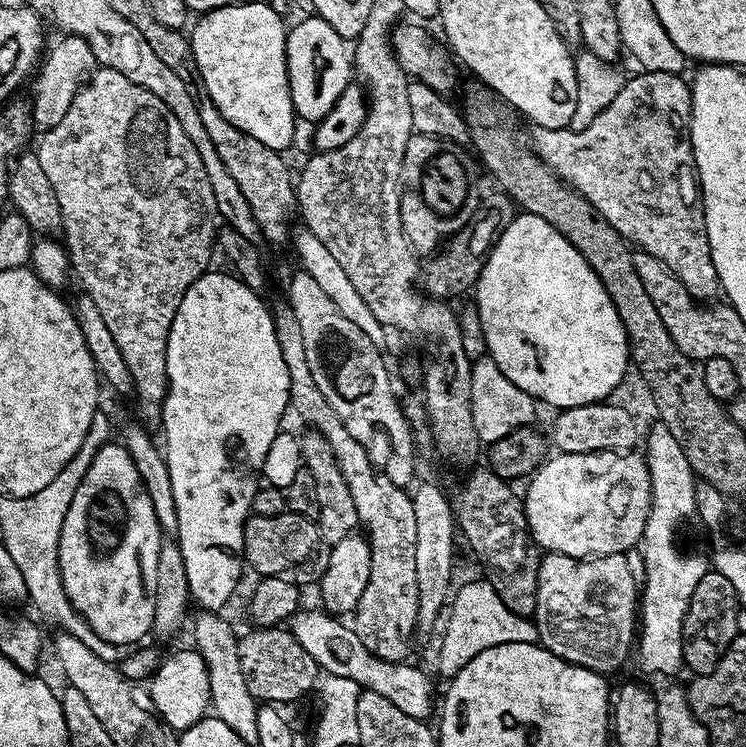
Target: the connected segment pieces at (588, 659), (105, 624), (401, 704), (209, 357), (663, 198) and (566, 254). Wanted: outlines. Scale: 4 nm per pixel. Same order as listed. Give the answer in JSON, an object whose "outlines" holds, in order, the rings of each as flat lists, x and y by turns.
{"outlines":[[[557,552,547,553,540,562,536,591,534,623,539,644,571,664,601,674,618,671,633,647,628,638,638,626,638,576,632,573,632,564,628,559,622,552,582,560]],[[119,442,102,445,98,454,94,454,94,462,90,462,90,470,86,470,86,478,82,478,82,486,78,486,78,491,74,493,70,510,66,510,66,522,62,522,58,546,58,562,66,598,70,598,74,610,92,627,94,634,106,642,117,646,139,645,139,640,151,633,161,539,160,523,158,518,154,518,154,506,138,474,138,466,134,466,134,458,130,458]],[[301,610,292,617,290,631,292,637,302,642,302,650,314,658,321,673,350,678,360,684,361,689,382,694,382,698,390,698,402,714,410,714,410,718,427,721,432,712,432,680,420,668,414,668,410,662,393,662,378,658,366,646,362,646,362,638,343,619,329,614,327,611,307,612]],[[227,271,202,272,192,283,190,290,182,298,178,306,178,314,174,314,174,322,170,326,168,345,166,346,166,374,168,375,168,396,164,399,162,425,164,424,164,444,162,451,164,461,170,470,170,486,174,486,174,510,178,510,178,526,174,536,182,550,182,562,186,562,186,582,190,582,191,603,200,608,220,608,236,592,240,584,240,575,246,572,244,563,244,524,252,511,252,499,258,489,266,454,270,451,270,442,282,431,280,419,284,411,289,411,288,391,290,390,290,374,286,374,286,361,282,358,282,350,278,350,278,338,274,334,274,322,269,305,260,301,261,297,252,292,236,277]],[[643,70,637,71,637,73,637,76,631,77,629,75,625,79,624,84,618,90,618,94,614,94,614,102,610,102,610,106,606,106,606,110,602,114,598,114,598,118,594,118,594,122,590,122,590,126,586,126,580,132,574,131,571,126,566,128,533,127,531,129,532,136,530,134,530,147,543,164,550,166,550,170,554,170,554,174,558,174,558,178,562,178,575,192,582,194,582,198,586,198,586,202,590,202,594,206,594,210,598,210,598,214,602,214,602,218,606,218,606,222,610,222,610,226,614,226,616,233,623,236,629,245,649,252,654,258,658,258,658,262,662,262,671,270,678,278,678,282,682,282,682,286,686,286,686,290,694,299,701,302,715,301,721,291,721,286,718,270,714,270,714,258,706,234,704,201,700,195,700,181,696,174,696,163,694,162,692,135,690,134,692,90,689,81,687,79,683,80,685,78,683,75,674,73,652,73]],[[525,211,513,215,506,230,496,237,496,242,492,245,491,252,488,253,486,262,482,266,482,274,474,289,475,296,474,305,477,314,481,316,482,331,488,347,487,355,498,366,498,370,502,370,502,374,506,374,506,378,510,378,510,382,518,386,518,390,526,390,526,394,530,394,533,400,541,405,549,404,552,410,563,410,574,406,599,404,611,397,608,395,623,382,628,368,630,372,628,335,622,326,622,318,618,318,618,310,614,310,614,302,610,302,610,294,606,294,606,286,602,286,598,274,590,270,586,258,582,258,582,254,578,254,578,250,574,250,574,246,570,246,570,242,566,242,566,238,562,238,562,234,558,234,558,230,550,226,550,222,546,222,546,218,538,218]]]}

